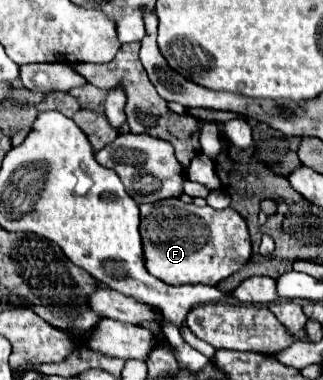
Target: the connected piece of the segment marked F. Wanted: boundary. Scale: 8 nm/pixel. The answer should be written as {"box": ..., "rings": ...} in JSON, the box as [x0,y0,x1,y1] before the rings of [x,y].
{"box":[140,199,252,285],"rings":[[[180,199],[140,205],[140,237],[144,241],[144,267],[148,267],[148,273],[164,281],[166,285],[184,285],[184,283],[216,285],[222,279],[230,277],[232,273],[240,271],[250,261],[252,253],[248,227],[232,207],[216,211],[208,205],[206,207],[186,205]]]}

